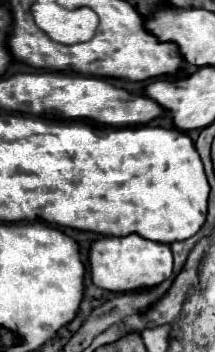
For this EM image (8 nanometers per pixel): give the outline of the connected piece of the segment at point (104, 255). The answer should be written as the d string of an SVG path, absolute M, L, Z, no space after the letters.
M127 235L127 237L101 237L91 245L89 251L91 261L91 277L93 283L105 291L113 293L129 293L137 289L149 289L173 273L173 253L171 247L165 243L155 243L149 239L143 239L139 235Z

